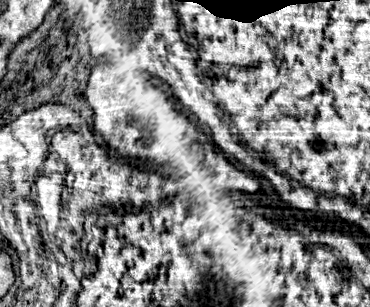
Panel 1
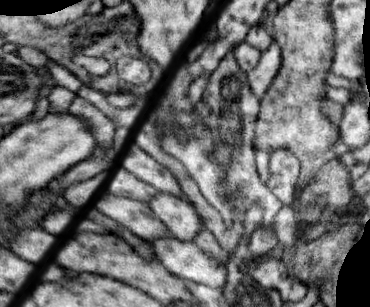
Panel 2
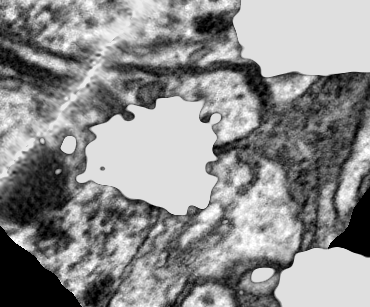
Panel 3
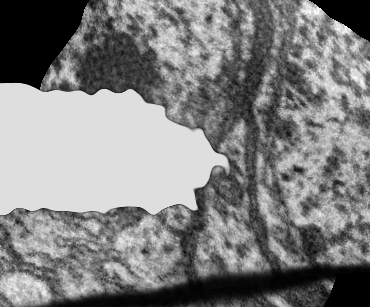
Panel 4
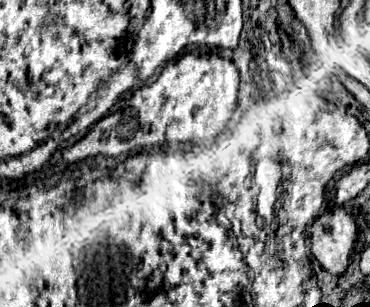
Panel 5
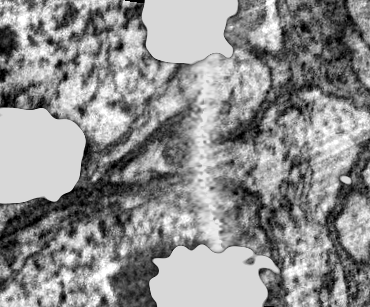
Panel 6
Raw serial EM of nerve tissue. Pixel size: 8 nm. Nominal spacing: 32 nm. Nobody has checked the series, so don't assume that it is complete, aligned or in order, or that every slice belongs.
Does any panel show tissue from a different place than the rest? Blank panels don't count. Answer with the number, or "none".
2

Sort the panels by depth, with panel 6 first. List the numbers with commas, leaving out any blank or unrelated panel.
6, 4, 3, 5, 1

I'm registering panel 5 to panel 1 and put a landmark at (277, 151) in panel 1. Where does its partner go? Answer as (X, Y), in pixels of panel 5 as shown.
(41, 123)

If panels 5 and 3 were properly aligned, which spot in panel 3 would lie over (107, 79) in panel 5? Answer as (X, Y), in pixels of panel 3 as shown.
(172, 41)

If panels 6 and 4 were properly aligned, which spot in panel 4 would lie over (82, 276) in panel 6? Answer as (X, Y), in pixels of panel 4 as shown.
(175, 34)

